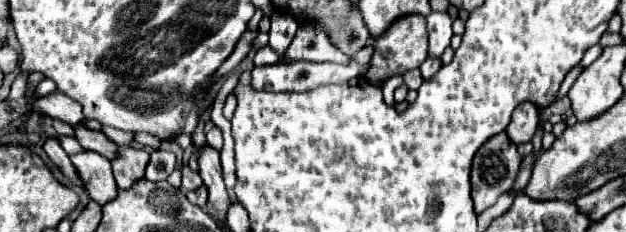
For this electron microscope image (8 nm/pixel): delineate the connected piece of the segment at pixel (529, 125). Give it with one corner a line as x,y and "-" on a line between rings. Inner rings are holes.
523,102
515,108
513,116
511,116
511,122
509,126
505,128
505,134
509,136
509,140
519,146
519,144
525,144
525,142
531,142
535,130
537,130
537,124
539,124
539,114
537,114
537,108
529,102

